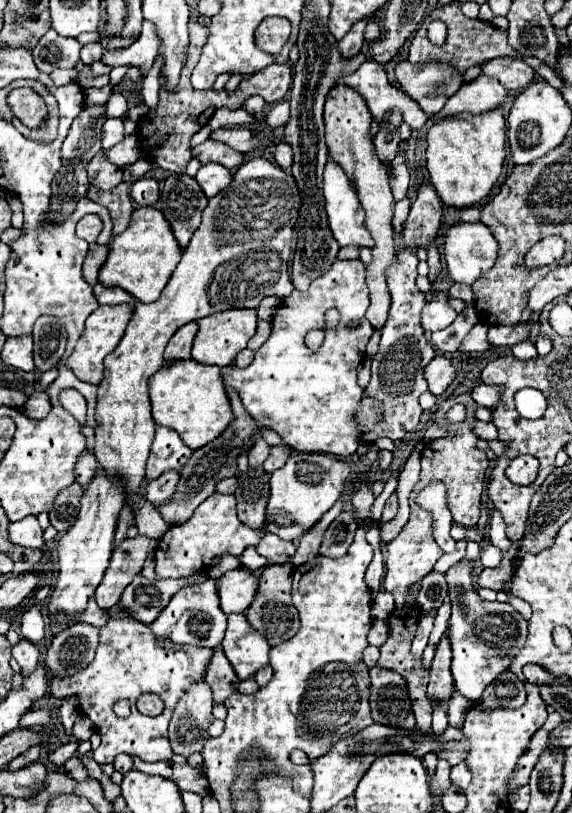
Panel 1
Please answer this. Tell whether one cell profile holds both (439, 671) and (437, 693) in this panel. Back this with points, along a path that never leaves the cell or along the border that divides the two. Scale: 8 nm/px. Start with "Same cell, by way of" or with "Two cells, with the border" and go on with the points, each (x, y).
Same cell, by way of (440, 682)

